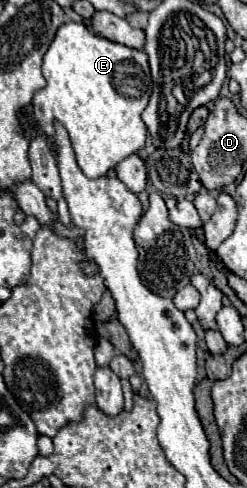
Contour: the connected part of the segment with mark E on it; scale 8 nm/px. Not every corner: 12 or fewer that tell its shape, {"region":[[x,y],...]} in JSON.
{"region":[[64,23],[32,99],[90,179],[138,153],[144,51]]}

